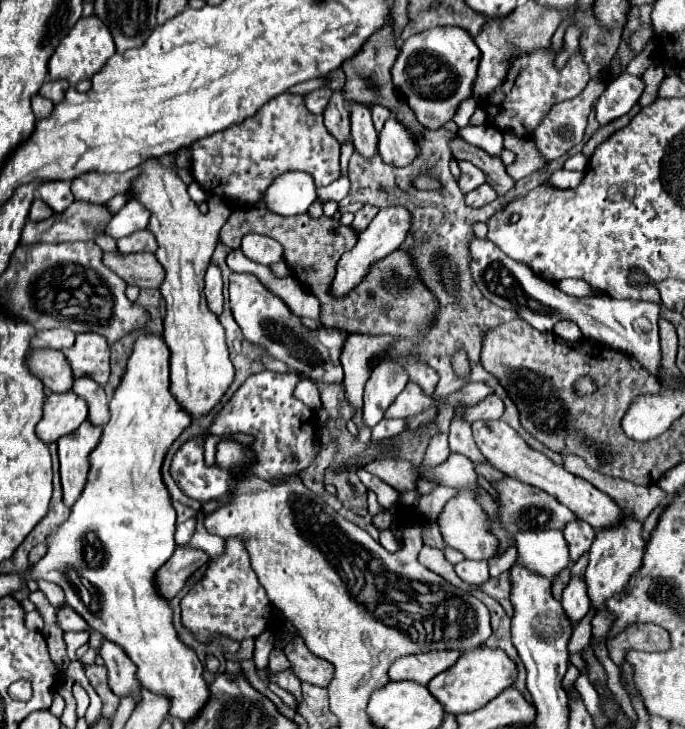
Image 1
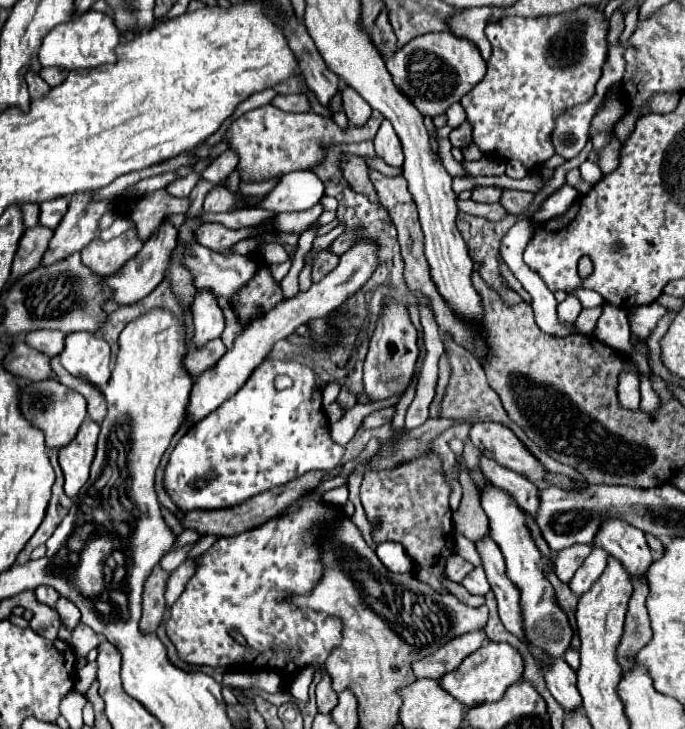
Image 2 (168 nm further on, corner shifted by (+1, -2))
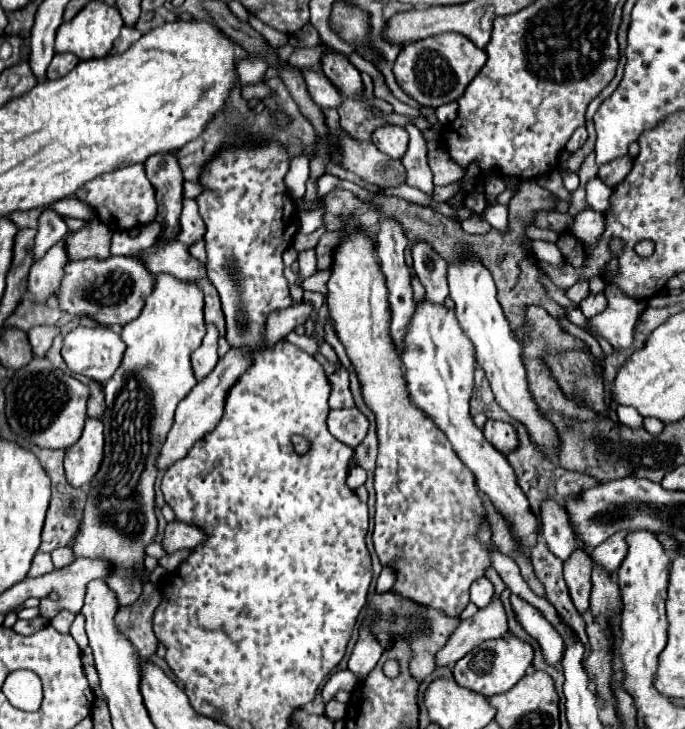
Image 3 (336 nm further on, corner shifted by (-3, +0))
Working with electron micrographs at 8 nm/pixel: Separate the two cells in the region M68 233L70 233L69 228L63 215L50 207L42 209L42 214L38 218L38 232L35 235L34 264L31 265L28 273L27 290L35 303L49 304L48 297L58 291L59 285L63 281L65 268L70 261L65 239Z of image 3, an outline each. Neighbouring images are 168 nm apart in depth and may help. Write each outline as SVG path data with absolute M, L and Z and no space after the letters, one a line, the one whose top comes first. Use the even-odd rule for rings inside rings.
M50 207L42 209L38 218L38 232L35 235L34 261L42 258L49 248L64 239L68 233L69 228L63 215Z
M65 238L49 248L42 258L34 261L28 273L27 290L35 303L49 304L48 297L58 291L69 261Z

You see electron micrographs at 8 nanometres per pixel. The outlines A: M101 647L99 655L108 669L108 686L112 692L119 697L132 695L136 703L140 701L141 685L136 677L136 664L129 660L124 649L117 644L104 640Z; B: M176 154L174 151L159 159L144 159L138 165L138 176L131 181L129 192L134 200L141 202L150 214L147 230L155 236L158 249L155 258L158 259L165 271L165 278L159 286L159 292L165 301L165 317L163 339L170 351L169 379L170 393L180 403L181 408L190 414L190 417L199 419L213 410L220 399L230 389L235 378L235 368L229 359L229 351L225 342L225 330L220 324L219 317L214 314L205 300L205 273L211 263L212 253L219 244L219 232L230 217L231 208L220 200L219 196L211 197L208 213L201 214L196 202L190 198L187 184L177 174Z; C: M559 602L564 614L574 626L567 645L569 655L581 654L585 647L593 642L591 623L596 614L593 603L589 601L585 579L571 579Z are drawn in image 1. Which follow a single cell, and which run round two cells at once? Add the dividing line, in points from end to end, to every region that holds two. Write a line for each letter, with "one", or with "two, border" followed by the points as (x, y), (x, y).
A: one
B: one
C: two, border (589, 601), (586, 614), (573, 625)

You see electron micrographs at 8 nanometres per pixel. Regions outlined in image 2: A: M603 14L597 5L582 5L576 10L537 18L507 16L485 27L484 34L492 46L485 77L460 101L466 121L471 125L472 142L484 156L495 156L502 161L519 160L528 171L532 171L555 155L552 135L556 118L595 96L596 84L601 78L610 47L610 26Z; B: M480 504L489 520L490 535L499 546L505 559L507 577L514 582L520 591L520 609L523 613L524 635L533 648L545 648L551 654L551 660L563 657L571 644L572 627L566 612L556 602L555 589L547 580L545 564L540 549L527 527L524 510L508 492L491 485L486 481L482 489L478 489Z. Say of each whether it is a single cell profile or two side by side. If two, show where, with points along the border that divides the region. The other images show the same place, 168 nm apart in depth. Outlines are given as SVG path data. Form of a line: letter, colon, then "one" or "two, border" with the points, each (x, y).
A: one
B: one

